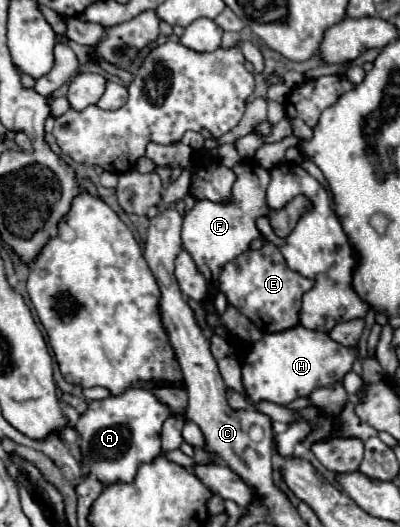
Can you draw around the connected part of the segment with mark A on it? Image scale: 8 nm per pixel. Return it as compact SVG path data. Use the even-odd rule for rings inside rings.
M130 388L118 396L110 396L104 400L90 402L88 410L80 416L76 430L80 434L80 448L82 448L82 462L88 466L92 474L98 476L104 484L114 482L132 482L138 470L140 462L150 462L152 458L160 456L160 430L162 424L172 416L172 410L168 404L160 402L158 396L146 388Z

